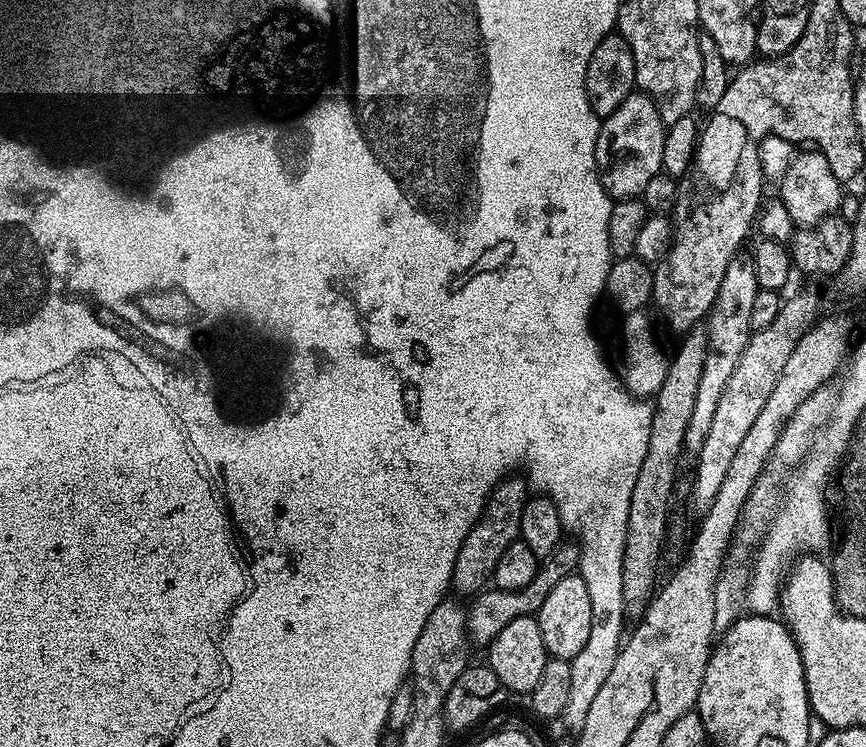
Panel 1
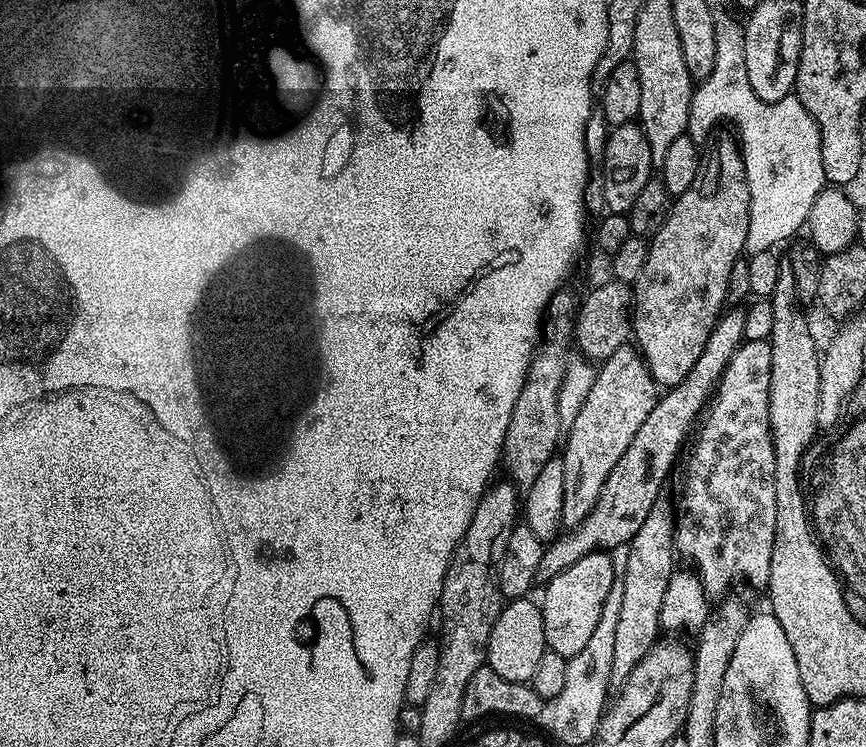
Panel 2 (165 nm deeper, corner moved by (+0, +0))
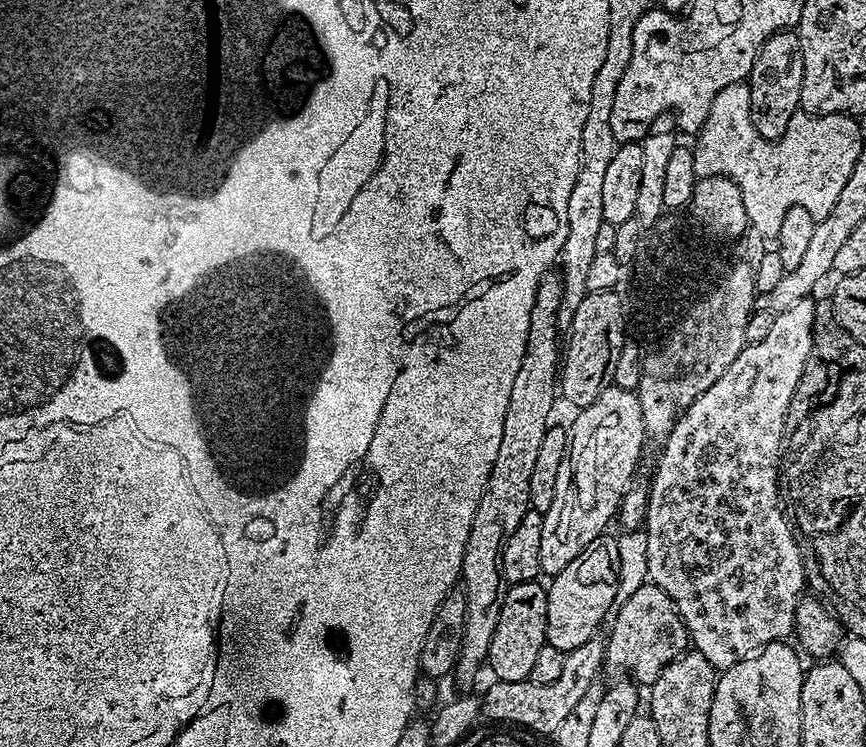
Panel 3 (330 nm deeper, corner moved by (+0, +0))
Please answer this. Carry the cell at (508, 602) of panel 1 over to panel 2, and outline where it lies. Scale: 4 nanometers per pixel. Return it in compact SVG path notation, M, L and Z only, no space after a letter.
M732 306L717 319L690 374L686 374L678 386L667 389L657 399L654 410L646 414L646 422L642 422L638 434L634 434L630 446L626 446L626 454L622 454L622 458L618 458L618 466L610 470L610 478L606 478L606 486L602 486L602 494L598 494L594 510L586 514L577 528L567 529L545 547L542 563L538 565L537 581L554 579L562 574L562 570L566 570L566 566L574 566L578 558L586 558L586 554L591 552L624 548L634 538L634 534L638 534L642 522L646 522L646 514L650 514L656 501L661 499L664 479L672 472L684 435L691 430L692 423L694 428L701 412L713 397L730 358L734 358L740 345L745 343L744 313L743 307Z

